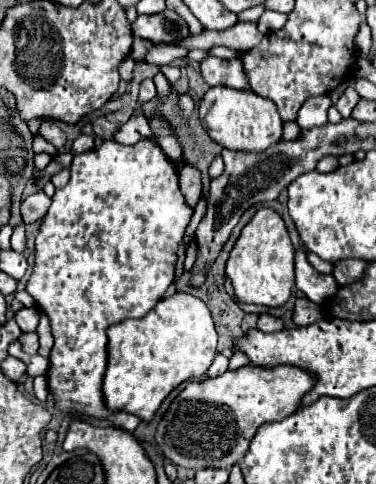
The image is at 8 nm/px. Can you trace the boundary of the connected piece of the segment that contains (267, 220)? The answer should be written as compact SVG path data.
M267 207L259 209L243 227L227 259L227 277L231 279L237 301L265 307L281 307L283 303L287 303L295 287L293 253L295 249L281 215Z

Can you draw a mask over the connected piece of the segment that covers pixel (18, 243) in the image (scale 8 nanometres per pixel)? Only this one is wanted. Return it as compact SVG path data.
M23 221L13 229L11 247L13 247L15 251L19 251L19 253L25 249L25 223L23 223Z

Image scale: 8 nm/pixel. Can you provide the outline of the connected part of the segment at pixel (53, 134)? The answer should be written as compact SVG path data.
M43 121L41 127L39 127L39 135L41 135L45 141L53 143L57 149L61 149L61 147L65 145L65 141L67 141L65 133L63 133L53 121Z

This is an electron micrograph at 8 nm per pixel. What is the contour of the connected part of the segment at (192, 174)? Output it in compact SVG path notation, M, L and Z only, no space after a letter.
M185 167L181 169L181 191L185 191L185 197L189 199L189 203L197 203L199 195L201 195L201 173L199 169L191 169L191 167Z

